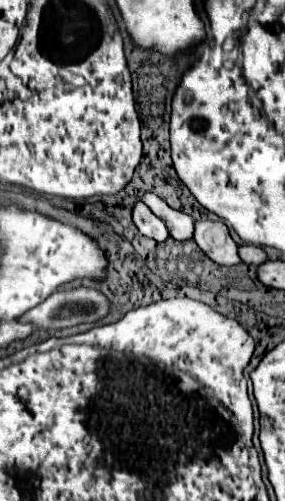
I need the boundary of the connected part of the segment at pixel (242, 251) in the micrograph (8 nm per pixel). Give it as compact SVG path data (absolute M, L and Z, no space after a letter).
M239 245L239 257L243 263L251 263L251 265L261 265L263 261L267 261L263 249L255 245Z

